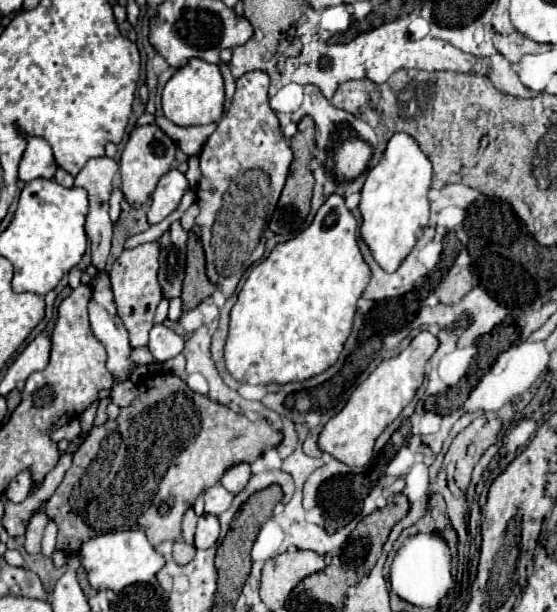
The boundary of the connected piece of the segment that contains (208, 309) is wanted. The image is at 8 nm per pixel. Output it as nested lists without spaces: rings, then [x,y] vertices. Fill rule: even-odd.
[[[207,297],[205,301],[201,301],[201,305],[199,305],[197,309],[203,313],[203,323],[205,323],[205,325],[207,325],[207,323],[211,323],[211,321],[219,315],[219,307],[215,305],[213,297]]]

